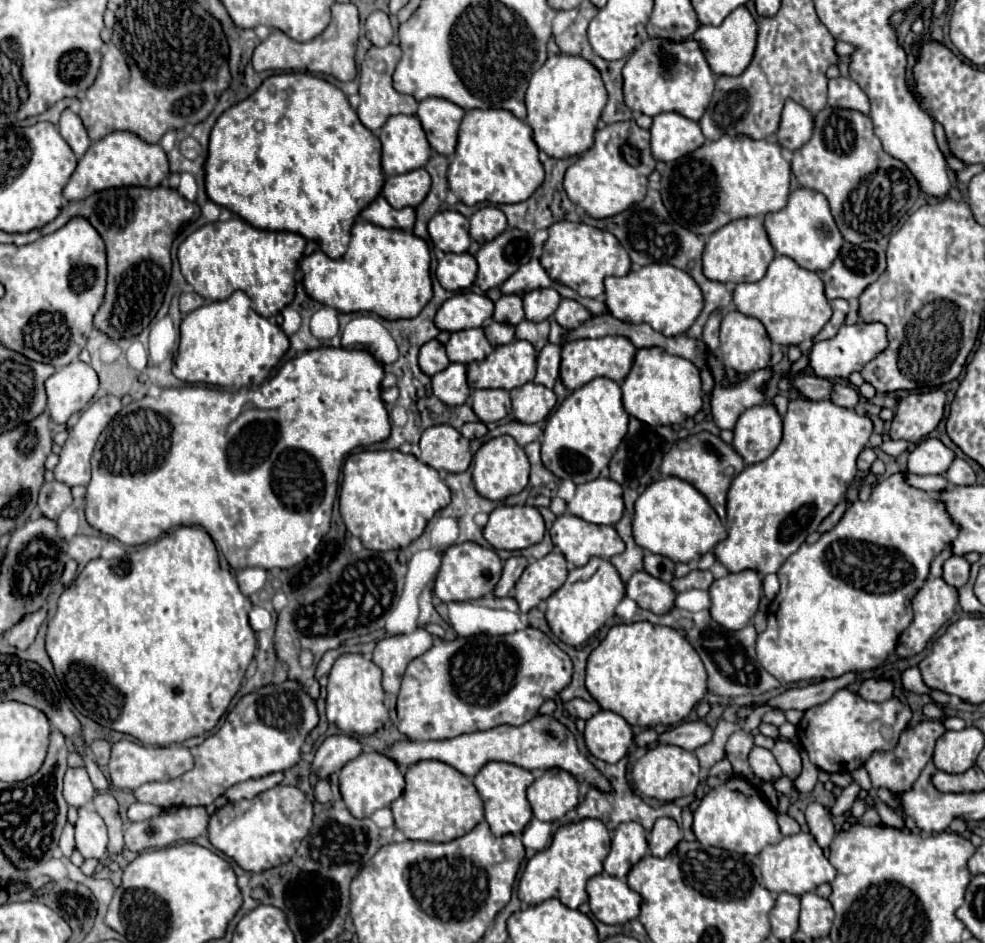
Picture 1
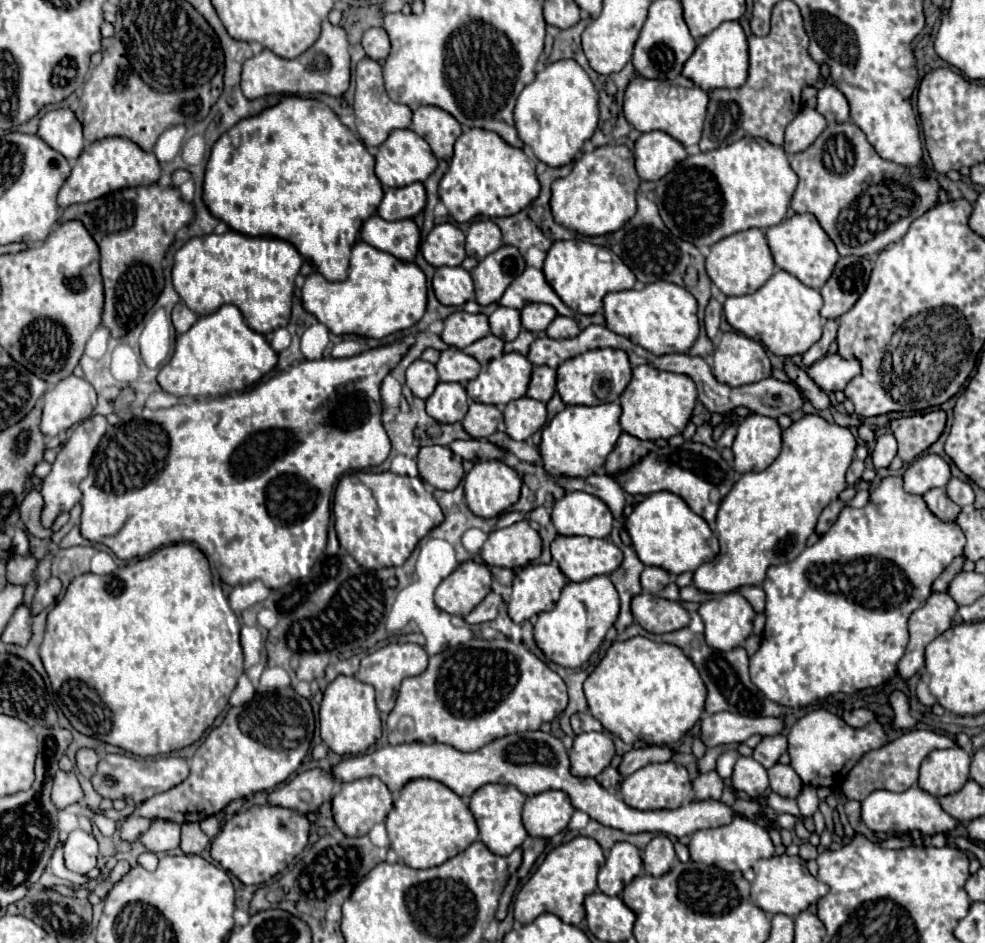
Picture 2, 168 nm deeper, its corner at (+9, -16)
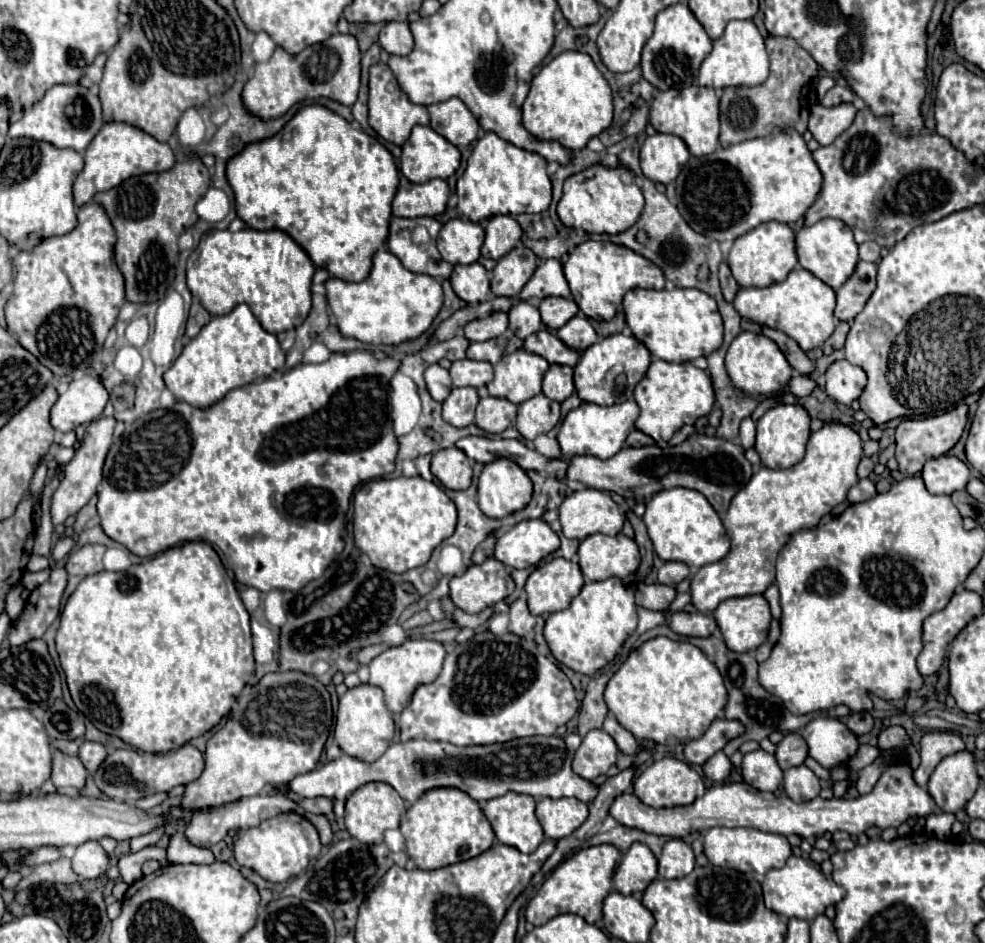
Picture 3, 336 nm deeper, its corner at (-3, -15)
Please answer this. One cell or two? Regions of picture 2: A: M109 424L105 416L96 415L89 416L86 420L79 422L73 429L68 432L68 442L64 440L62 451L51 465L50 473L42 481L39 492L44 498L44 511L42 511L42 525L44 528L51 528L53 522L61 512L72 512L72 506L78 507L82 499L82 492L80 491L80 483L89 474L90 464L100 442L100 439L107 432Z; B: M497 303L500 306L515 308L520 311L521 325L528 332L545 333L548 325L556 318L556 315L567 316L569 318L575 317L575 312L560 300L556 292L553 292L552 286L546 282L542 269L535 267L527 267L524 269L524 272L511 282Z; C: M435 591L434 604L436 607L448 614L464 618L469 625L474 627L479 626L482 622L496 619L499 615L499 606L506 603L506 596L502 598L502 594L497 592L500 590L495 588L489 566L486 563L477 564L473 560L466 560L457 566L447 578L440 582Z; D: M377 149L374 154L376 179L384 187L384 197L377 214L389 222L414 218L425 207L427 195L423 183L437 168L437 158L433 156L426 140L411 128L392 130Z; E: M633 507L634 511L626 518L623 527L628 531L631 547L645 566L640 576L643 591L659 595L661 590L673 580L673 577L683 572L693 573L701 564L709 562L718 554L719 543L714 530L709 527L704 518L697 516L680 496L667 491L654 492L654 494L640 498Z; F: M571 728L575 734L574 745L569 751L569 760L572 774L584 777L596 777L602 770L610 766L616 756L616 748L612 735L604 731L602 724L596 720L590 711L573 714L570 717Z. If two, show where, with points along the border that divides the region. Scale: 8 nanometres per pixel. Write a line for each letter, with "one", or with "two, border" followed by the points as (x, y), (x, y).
A: one
B: two, border (519, 310), (526, 303), (542, 302), (549, 303), (558, 314)
C: two, border (494, 588), (478, 603), (463, 617)
D: two, border (422, 183), (414, 181), (397, 187), (386, 186), (384, 188)
E: two, border (645, 567), (656, 565), (672, 577)
F: two, border (603, 731), (587, 730), (575, 735)

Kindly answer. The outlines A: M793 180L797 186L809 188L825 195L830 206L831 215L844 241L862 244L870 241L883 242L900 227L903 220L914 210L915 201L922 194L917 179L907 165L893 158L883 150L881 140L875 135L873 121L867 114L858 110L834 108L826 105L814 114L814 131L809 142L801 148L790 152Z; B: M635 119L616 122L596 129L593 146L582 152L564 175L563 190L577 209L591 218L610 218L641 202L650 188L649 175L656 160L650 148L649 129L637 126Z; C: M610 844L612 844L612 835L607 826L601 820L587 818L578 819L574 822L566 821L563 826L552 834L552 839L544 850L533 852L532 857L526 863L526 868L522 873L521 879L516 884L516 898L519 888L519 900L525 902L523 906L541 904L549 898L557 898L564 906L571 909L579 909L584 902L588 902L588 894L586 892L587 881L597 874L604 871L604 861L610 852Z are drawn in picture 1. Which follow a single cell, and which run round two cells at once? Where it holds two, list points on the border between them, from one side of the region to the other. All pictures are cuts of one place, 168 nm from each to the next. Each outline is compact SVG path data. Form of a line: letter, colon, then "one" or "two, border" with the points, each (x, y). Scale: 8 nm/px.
A: one
B: one
C: one

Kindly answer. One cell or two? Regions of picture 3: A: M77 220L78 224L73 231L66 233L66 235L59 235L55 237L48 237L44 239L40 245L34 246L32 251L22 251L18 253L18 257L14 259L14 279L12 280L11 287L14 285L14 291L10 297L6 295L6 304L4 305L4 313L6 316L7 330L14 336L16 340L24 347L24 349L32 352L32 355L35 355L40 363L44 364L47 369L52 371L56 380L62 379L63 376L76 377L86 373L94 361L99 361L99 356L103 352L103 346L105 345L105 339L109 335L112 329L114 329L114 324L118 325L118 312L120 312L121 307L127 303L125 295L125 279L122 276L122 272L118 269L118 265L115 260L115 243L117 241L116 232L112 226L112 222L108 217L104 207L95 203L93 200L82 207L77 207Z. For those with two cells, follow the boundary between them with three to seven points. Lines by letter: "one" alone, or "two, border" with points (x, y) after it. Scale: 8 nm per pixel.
A: one

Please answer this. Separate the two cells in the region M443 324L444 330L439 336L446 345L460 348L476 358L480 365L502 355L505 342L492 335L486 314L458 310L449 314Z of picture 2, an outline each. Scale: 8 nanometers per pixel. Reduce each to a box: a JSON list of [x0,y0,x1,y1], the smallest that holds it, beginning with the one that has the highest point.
[[439,310,491,348],[463,333,504,366]]

